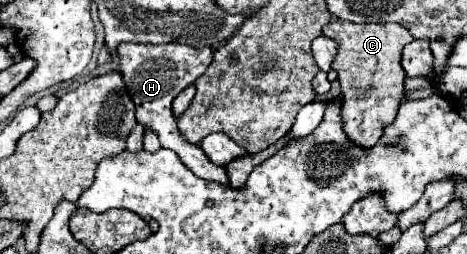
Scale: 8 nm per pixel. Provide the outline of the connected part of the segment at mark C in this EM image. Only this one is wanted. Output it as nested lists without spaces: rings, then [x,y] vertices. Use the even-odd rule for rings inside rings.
[[[332,20],[324,26],[324,36],[334,38],[338,46],[338,54],[332,62],[332,68],[338,72],[338,80],[342,84],[342,118],[344,118],[344,132],[348,138],[362,146],[372,148],[382,138],[382,128],[392,124],[398,112],[400,102],[404,100],[404,68],[400,66],[400,54],[406,44],[414,38],[412,34],[400,24],[350,24],[344,20]]]

